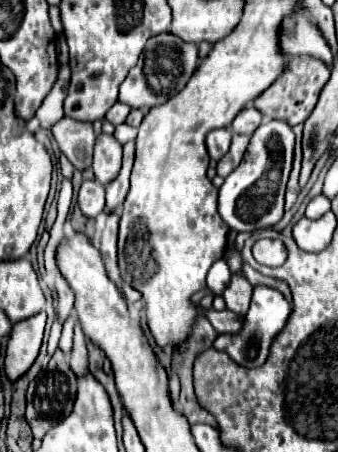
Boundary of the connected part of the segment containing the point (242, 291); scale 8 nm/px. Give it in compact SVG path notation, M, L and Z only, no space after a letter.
M233 277L229 287L223 291L223 299L227 303L227 309L235 311L241 317L247 315L251 295L253 295L253 287L245 277Z

